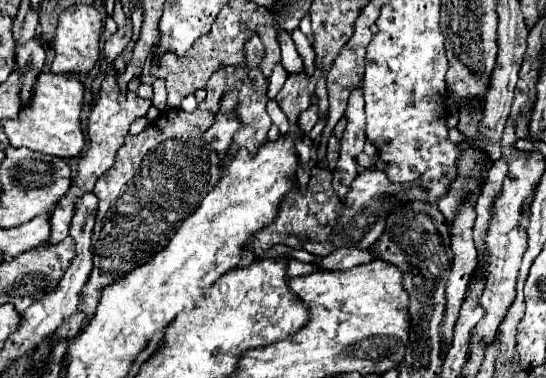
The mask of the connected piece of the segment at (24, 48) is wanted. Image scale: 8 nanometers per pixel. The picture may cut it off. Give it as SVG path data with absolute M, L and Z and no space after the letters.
M34 39L28 41L26 45L18 45L16 47L16 65L18 65L20 71L26 71L24 73L24 85L22 85L22 91L20 91L20 99L22 99L24 107L28 105L28 101L32 97L32 87L34 87L38 75L42 73L44 61L46 61L44 49Z

